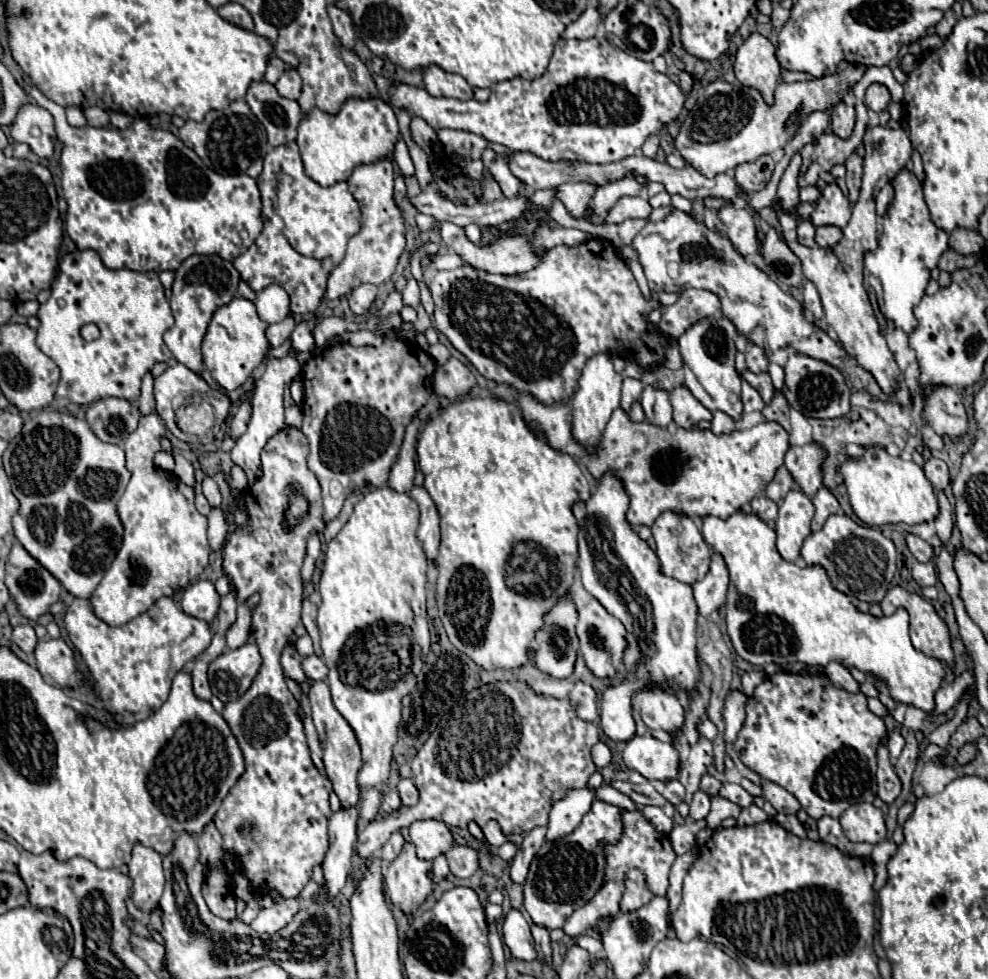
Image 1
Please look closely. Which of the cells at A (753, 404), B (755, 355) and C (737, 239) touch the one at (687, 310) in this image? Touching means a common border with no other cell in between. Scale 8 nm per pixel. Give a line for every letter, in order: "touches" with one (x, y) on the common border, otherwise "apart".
A: apart
B: apart
C: apart

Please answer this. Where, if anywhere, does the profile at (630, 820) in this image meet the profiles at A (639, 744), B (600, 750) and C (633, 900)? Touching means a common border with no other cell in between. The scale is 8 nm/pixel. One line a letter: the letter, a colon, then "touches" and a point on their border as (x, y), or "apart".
A: apart
B: apart
C: touches (624, 885)

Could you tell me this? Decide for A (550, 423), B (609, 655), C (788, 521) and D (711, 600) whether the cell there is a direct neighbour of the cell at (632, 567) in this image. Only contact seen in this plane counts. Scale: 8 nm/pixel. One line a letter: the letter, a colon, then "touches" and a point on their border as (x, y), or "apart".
A: touches (625, 493)
B: touches (621, 623)
C: apart
D: touches (695, 600)

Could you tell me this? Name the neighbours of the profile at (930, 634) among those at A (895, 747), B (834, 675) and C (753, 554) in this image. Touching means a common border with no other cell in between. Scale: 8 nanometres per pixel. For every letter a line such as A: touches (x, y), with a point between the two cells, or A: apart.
A: apart
B: apart
C: touches (911, 640)

